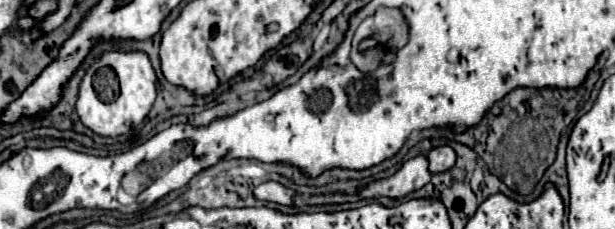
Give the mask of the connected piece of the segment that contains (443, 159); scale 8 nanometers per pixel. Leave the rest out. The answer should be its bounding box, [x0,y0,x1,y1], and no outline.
[427,144,457,174]

